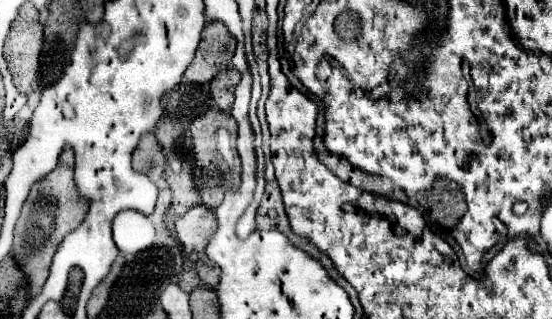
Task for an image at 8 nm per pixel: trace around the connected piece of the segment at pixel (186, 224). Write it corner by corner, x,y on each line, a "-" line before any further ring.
196,205
186,215
176,221
176,235
182,243
182,249
190,253
200,253
206,249
210,237
216,231
216,215
204,205

